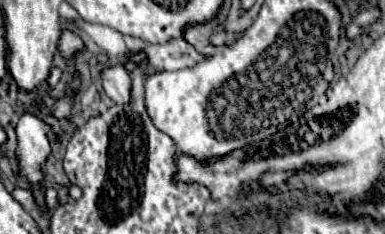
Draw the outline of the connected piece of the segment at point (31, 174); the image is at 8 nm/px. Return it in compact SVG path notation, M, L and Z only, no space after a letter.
M32 113L22 115L16 127L18 133L16 155L20 161L20 173L34 185L32 193L36 195L40 207L44 207L44 189L36 183L42 181L42 165L50 155L50 141L46 135L48 131L50 127Z

